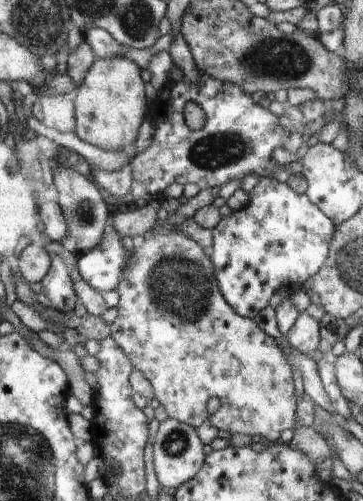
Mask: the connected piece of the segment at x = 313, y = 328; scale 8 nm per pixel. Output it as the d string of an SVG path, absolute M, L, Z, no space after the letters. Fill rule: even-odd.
M299 313L294 326L284 336L287 342L302 354L308 354L318 348L320 342L320 324L308 313Z

